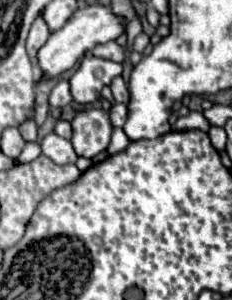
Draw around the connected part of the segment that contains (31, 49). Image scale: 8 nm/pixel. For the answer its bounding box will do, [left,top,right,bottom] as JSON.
[27,16,49,66]

